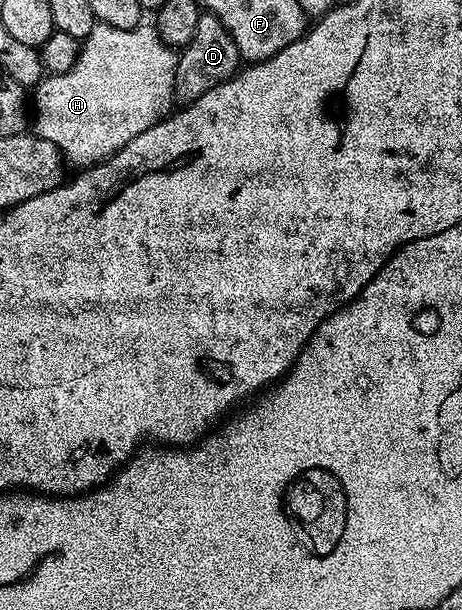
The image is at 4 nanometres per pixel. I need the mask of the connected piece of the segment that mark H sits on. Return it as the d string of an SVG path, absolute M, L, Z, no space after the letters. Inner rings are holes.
M95 22L92 33L81 40L76 65L63 75L47 74L33 92L33 130L44 141L52 141L67 164L75 163L75 168L85 169L95 163L103 163L124 149L132 137L140 137L144 129L152 129L152 125L171 114L175 106L173 103L176 103L174 86L178 55L175 48L169 47L160 38L153 26L146 26L116 29L107 23Z

